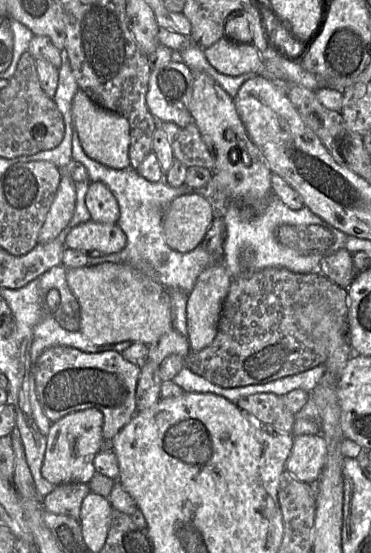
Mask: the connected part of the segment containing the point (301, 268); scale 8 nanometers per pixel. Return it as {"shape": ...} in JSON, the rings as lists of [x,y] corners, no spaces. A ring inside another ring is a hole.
{"shape":[[[271,193],[260,211],[250,219],[245,219],[240,213],[240,208],[230,202],[223,217],[226,226],[226,238],[223,242],[223,264],[228,269],[231,278],[244,275],[246,272],[257,272],[265,268],[281,267],[297,274],[310,274],[319,271],[319,266],[325,256],[345,248],[348,235],[331,226],[319,216],[314,214],[307,206],[300,210],[292,210],[281,199]],[[281,225],[316,225],[325,228],[333,235],[333,243],[325,253],[312,253],[303,255],[296,250],[282,245],[276,238],[276,229]],[[239,250],[249,250],[245,257],[237,259]]]}

